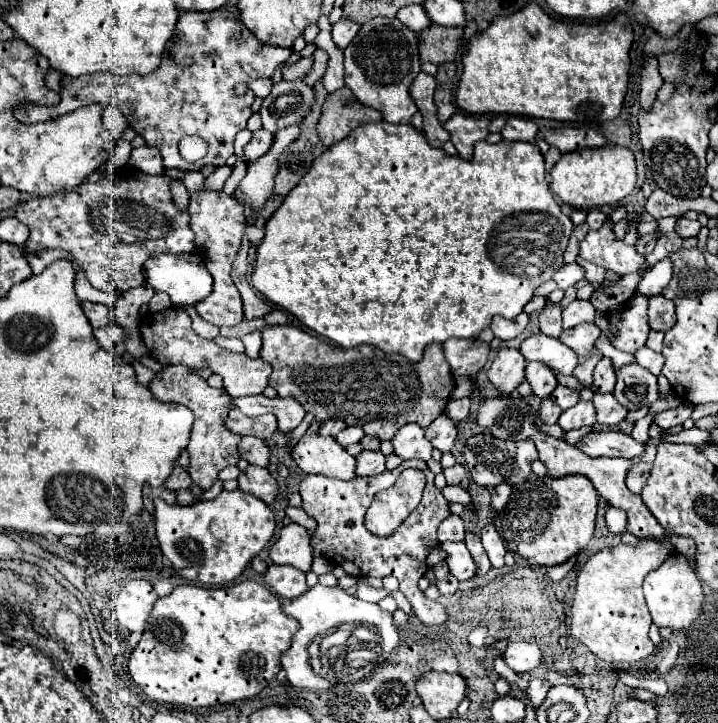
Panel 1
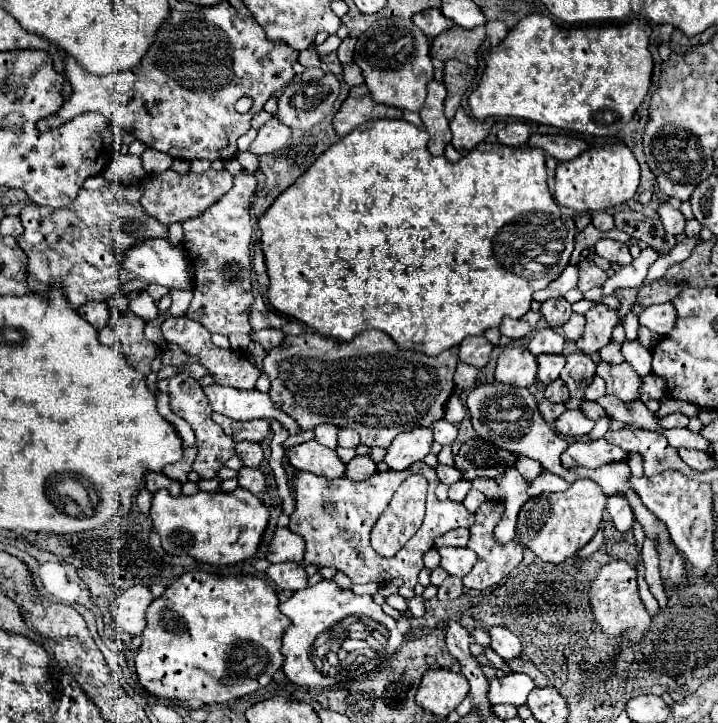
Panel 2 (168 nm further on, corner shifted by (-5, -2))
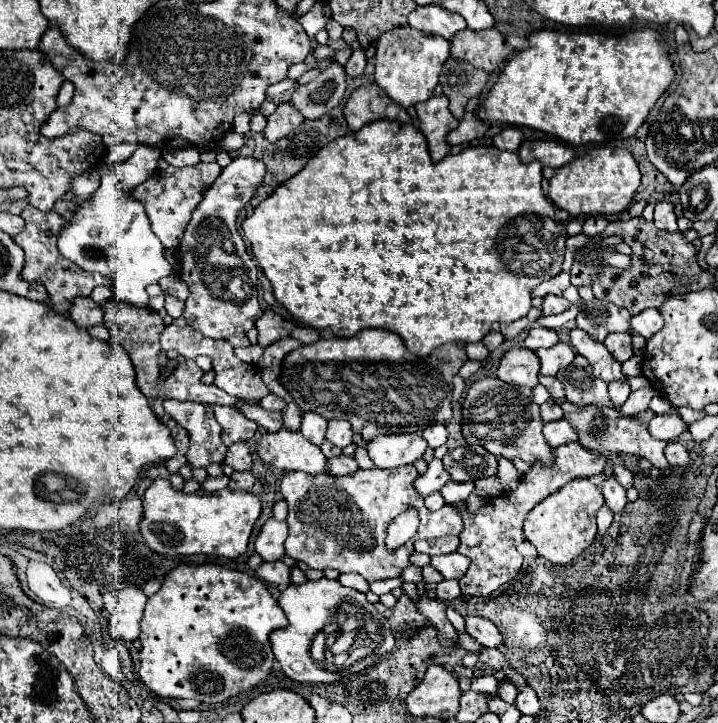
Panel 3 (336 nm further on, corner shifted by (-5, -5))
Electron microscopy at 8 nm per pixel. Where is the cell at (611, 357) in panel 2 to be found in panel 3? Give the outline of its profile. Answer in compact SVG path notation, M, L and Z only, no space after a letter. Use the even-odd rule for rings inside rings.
M622 332L622 334L610 334L604 340L604 346L608 348L608 352L618 360L618 362L626 362L630 356L634 356L632 352L632 342L630 342L630 334Z

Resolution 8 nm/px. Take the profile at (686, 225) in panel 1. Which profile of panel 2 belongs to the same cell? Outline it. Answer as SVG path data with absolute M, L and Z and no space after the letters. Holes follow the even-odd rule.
M660 203L658 207L658 215L660 215L660 221L666 229L666 233L672 233L672 235L680 235L684 231L684 215L680 213L680 209L676 209L674 205L670 203Z

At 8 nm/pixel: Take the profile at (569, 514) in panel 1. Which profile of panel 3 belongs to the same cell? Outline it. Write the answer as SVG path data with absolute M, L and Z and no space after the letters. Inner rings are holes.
M576 478L548 496L526 516L524 536L538 548L538 554L552 564L568 564L596 538L596 512L604 506L602 492L586 478Z

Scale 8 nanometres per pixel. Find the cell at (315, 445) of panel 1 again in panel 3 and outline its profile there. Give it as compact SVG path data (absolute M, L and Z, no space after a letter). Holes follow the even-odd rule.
M286 428L276 434L266 434L258 442L256 452L266 464L274 464L282 470L302 470L314 476L328 472L328 458L322 450L304 440L300 432L290 432Z

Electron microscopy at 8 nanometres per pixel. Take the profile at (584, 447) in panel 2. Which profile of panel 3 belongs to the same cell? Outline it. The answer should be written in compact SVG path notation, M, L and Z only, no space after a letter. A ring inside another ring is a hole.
M578 442L564 444L564 446L556 448L554 466L546 468L546 466L540 466L540 464L532 464L530 472L522 478L522 482L518 484L518 488L514 492L498 496L498 498L494 498L494 502L488 500L476 514L466 514L464 502L456 504L462 512L462 518L464 518L464 532L460 534L458 552L466 554L472 560L470 570L464 574L464 578L460 578L462 594L464 596L488 596L498 586L510 582L520 572L520 566L524 564L524 560L522 563L522 556L523 558L539 556L535 546L528 542L524 535L522 536L522 524L524 524L526 514L538 502L542 502L546 496L560 490L570 480L586 478L586 476L602 472L606 468L608 460L610 460L608 456L592 452L584 446L580 446Z

